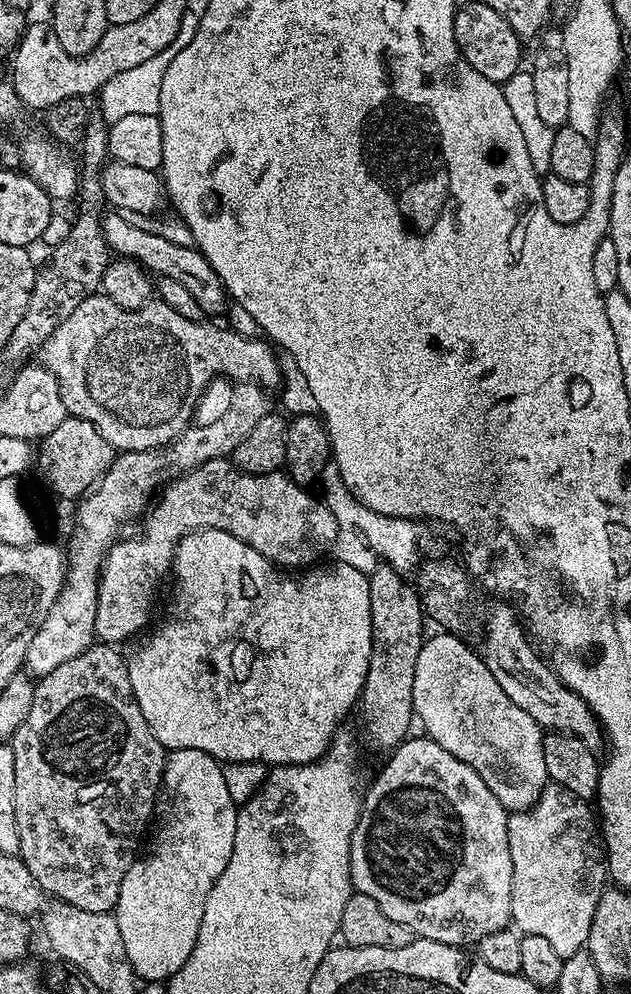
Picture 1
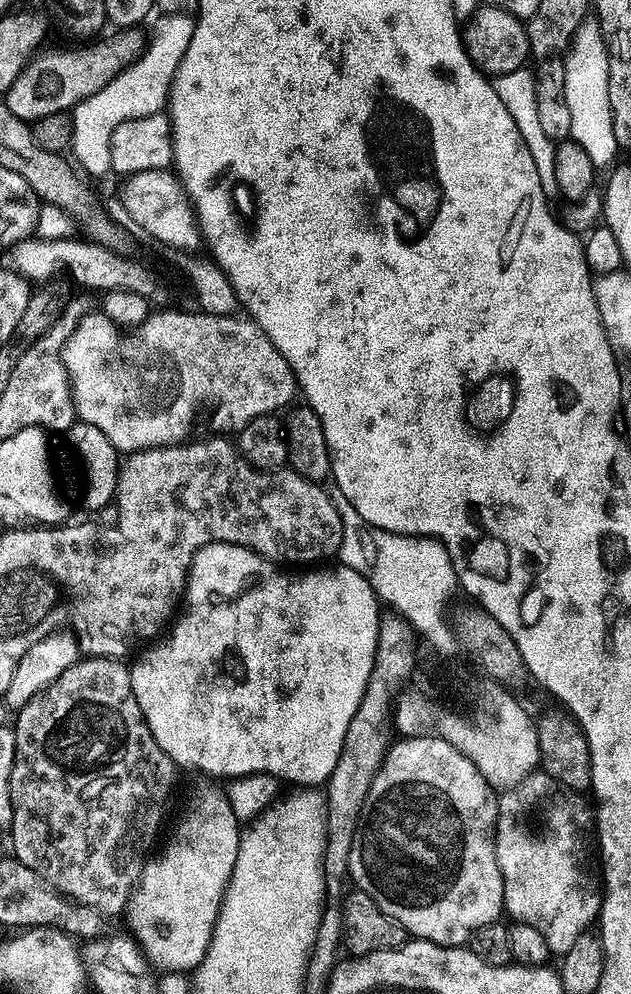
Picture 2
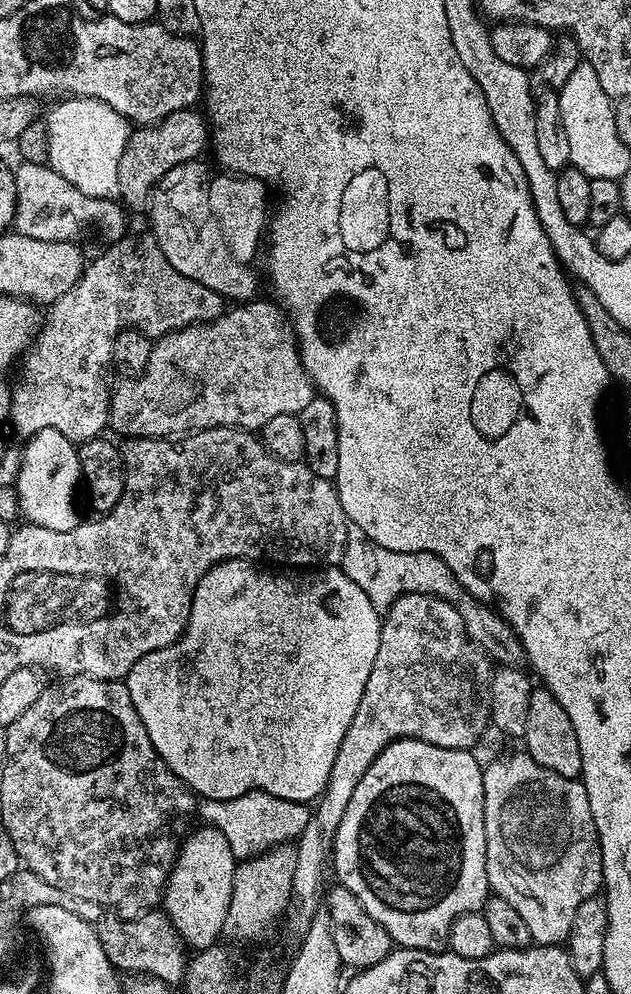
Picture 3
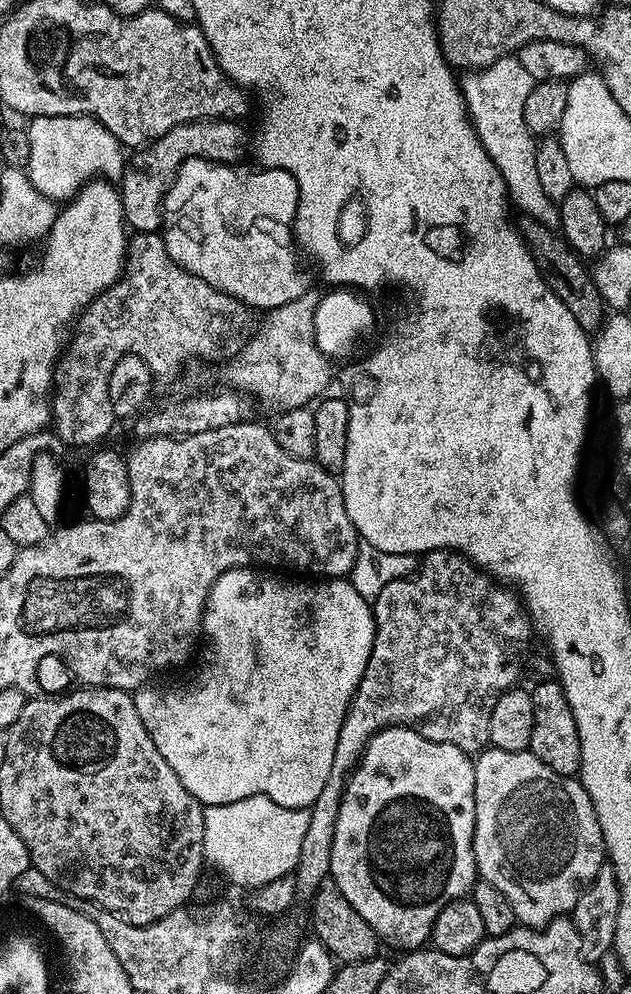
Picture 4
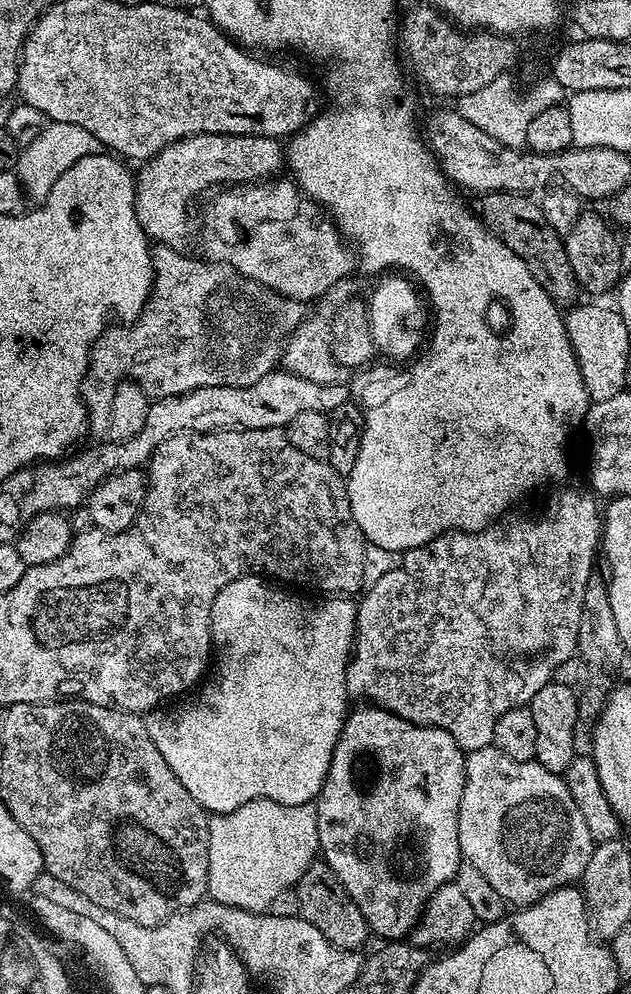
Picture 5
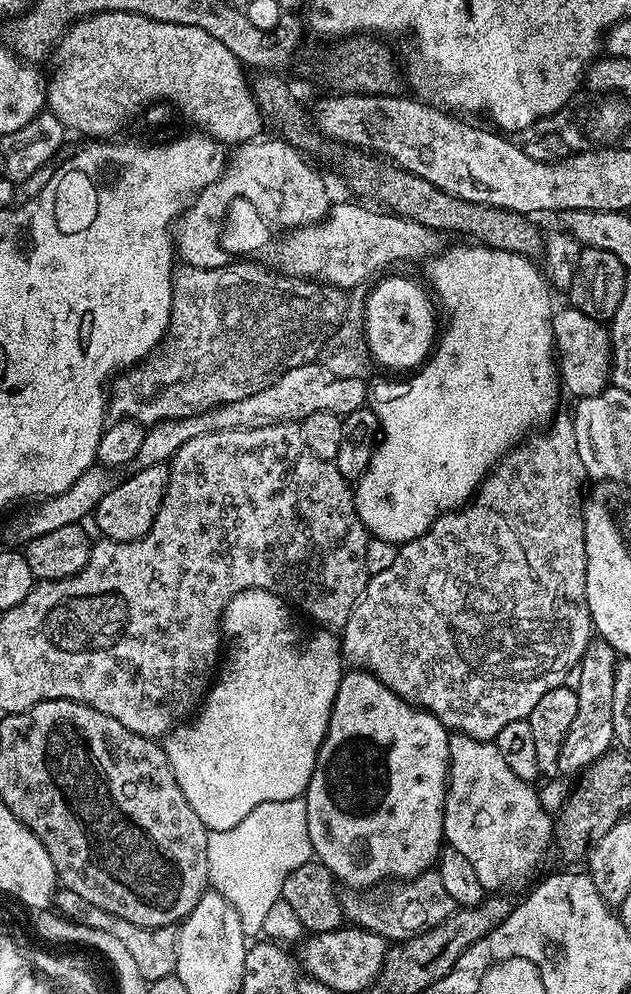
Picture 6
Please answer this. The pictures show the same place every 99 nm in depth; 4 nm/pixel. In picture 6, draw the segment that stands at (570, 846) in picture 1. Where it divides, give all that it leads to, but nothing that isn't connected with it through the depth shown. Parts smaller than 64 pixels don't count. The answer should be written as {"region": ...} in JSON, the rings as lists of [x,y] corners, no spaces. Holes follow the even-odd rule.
{"region":[[[452,734],[448,737],[448,783],[444,794],[444,840],[447,847],[458,850],[474,866],[478,882],[486,890],[504,890],[507,884],[524,880],[540,864],[554,841],[554,820],[549,809],[539,802],[531,783],[518,778],[498,754],[495,743]]]}

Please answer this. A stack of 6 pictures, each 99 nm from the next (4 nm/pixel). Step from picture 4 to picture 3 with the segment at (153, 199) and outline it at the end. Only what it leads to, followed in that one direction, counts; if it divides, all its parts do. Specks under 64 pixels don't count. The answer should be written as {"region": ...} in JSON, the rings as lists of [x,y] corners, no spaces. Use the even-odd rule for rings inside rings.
{"region":[[[183,108],[160,120],[157,124],[140,126],[129,135],[126,150],[118,162],[119,199],[123,207],[147,209],[153,188],[174,166],[185,164],[187,160],[203,157],[210,144],[210,125],[199,111]]]}

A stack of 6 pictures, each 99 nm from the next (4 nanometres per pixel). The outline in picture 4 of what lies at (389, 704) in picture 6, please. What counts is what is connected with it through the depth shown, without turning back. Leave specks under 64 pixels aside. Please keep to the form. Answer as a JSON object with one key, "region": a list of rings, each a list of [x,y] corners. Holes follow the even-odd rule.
{"region":[[[411,726],[403,728],[383,728],[372,737],[372,741],[364,747],[360,762],[352,769],[344,786],[344,799],[340,801],[338,822],[334,826],[334,846],[330,850],[330,879],[338,886],[338,890],[370,922],[377,936],[385,945],[393,944],[400,950],[420,950],[429,943],[432,927],[442,914],[442,910],[451,900],[467,897],[471,893],[472,885],[477,883],[476,859],[474,858],[474,822],[476,821],[476,807],[474,806],[474,770],[476,765],[469,753],[458,746],[446,742],[434,742],[417,732]]]}

